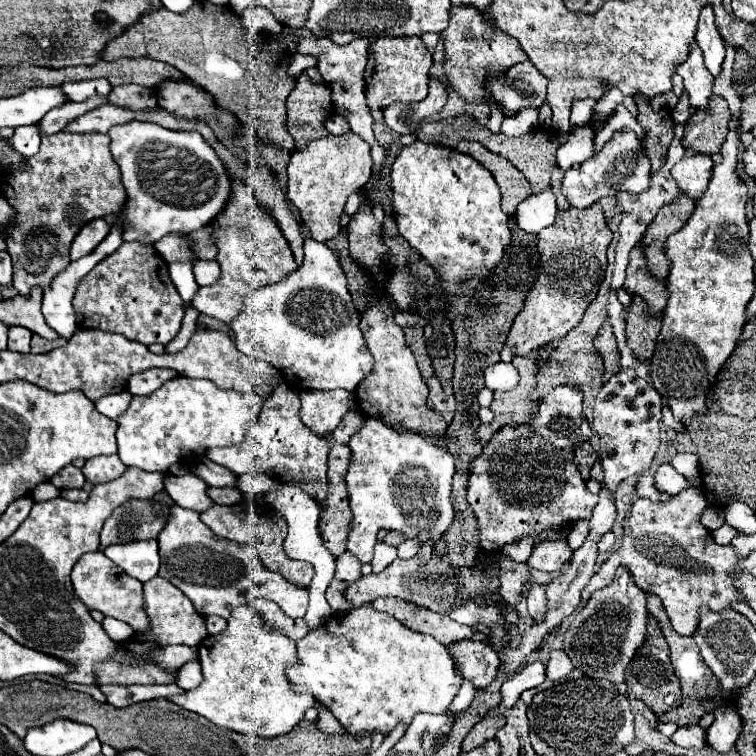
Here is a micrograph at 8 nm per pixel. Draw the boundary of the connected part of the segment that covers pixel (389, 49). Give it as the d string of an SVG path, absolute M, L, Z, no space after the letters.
M417 36L377 38L369 46L369 62L365 70L365 92L369 108L385 108L397 100L419 102L427 96L427 72L433 64L431 52Z

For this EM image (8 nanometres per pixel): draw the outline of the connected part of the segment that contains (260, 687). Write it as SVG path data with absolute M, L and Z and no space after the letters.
M249 604L235 608L227 620L227 628L217 636L207 636L197 648L205 680L195 690L189 690L181 696L173 696L169 700L179 704L181 708L187 708L189 712L205 716L207 720L211 720L221 728L241 732L247 736L275 738L291 732L293 726L305 716L305 712L317 704L309 694L295 694L289 688L289 680L285 680L285 664L295 662L295 642L283 632L269 628L263 616L255 612L255 608Z

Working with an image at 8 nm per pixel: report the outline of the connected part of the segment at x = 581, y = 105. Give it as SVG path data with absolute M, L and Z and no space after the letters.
M575 100L571 106L571 126L581 126L581 124L589 124L589 116L593 114L593 104L597 100Z

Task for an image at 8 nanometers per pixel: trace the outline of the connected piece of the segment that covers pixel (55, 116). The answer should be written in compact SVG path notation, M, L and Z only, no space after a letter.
M97 98L97 100L85 100L85 102L69 102L69 104L63 104L59 108L53 108L53 112L47 112L45 118L39 120L37 130L41 136L53 136L75 116L81 116L81 114L85 114L85 112L89 112L105 102L107 102L107 98Z

